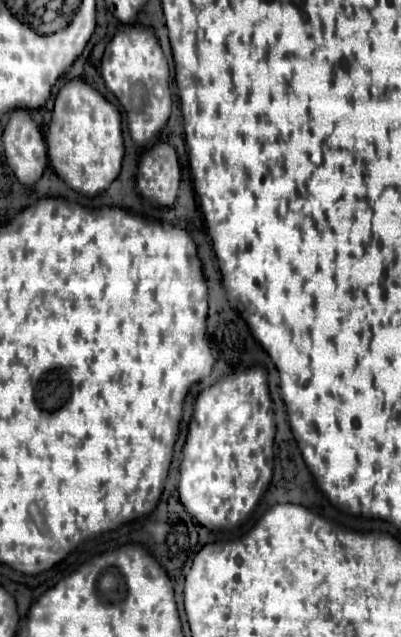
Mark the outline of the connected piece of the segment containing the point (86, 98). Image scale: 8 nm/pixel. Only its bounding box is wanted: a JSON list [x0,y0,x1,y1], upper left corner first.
[46,80,124,196]

